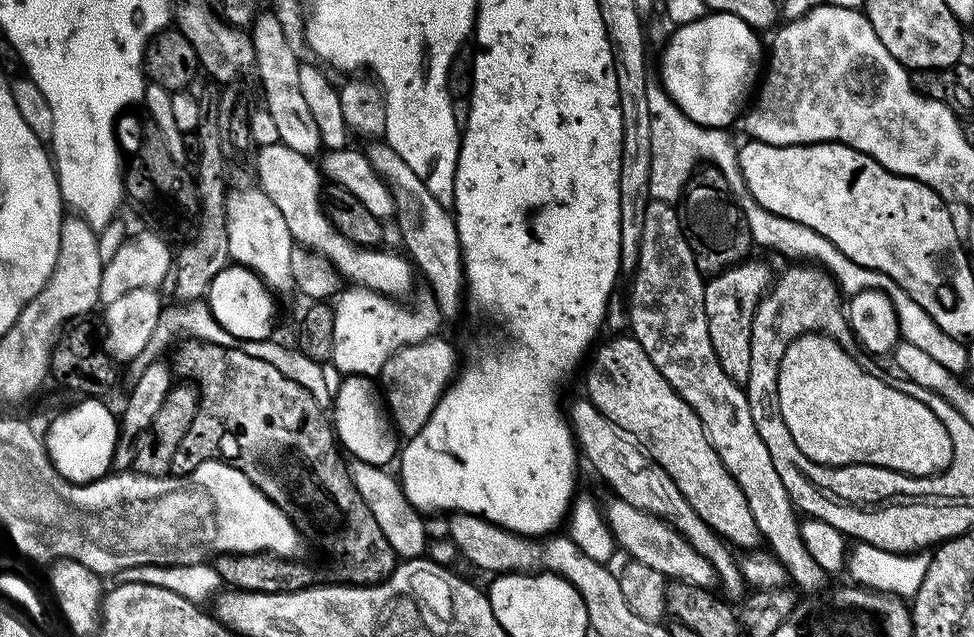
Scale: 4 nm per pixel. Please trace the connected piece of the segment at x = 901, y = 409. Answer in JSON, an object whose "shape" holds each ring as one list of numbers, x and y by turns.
{"shape":[[802,332,799,338,792,340,786,346,782,362,779,364,779,374,776,379,778,382,779,409,782,411,783,421,786,422,791,437,794,438,798,448,802,450,802,454,806,454,816,464,828,467,840,467,846,464,874,464,879,468,892,469,895,472,916,477,934,476,944,472,953,460,953,436,942,426,942,422,939,422,934,412,924,403,910,397,907,391,903,389,900,391,864,370,836,341,826,336,829,335,820,332]]}

